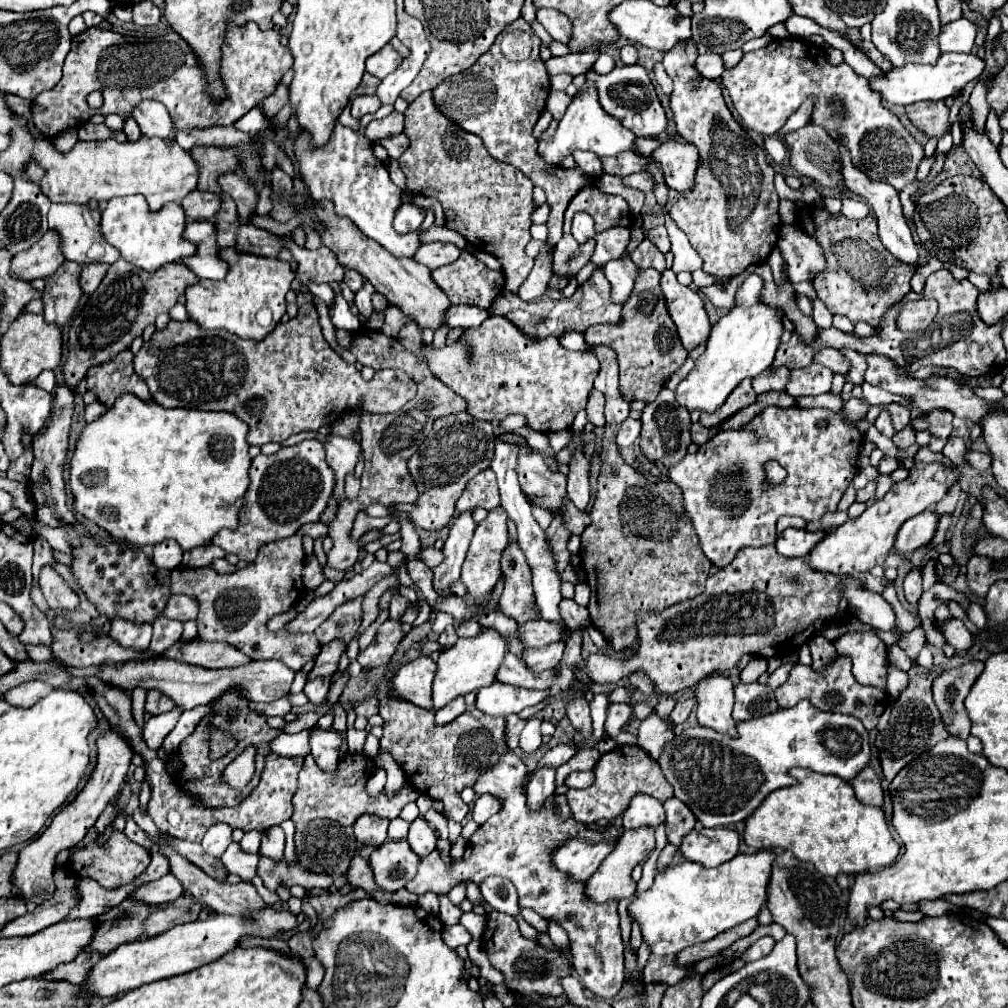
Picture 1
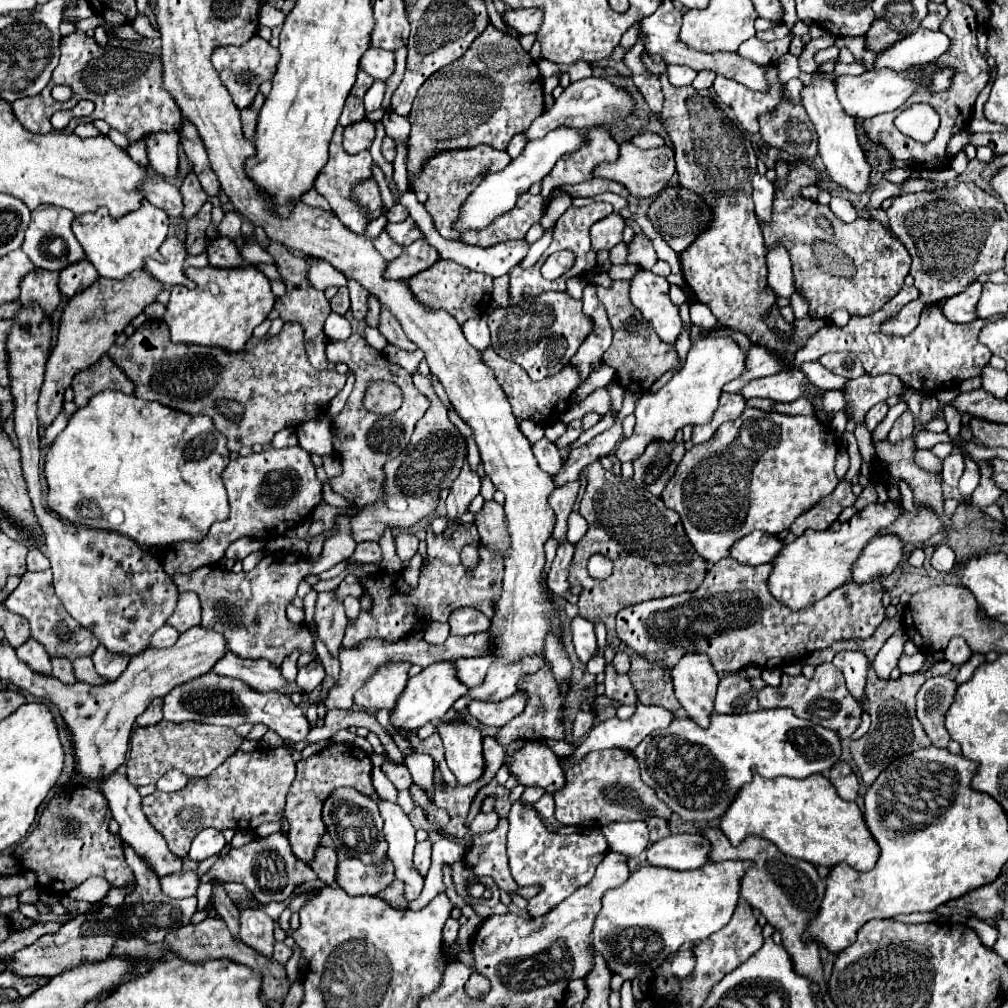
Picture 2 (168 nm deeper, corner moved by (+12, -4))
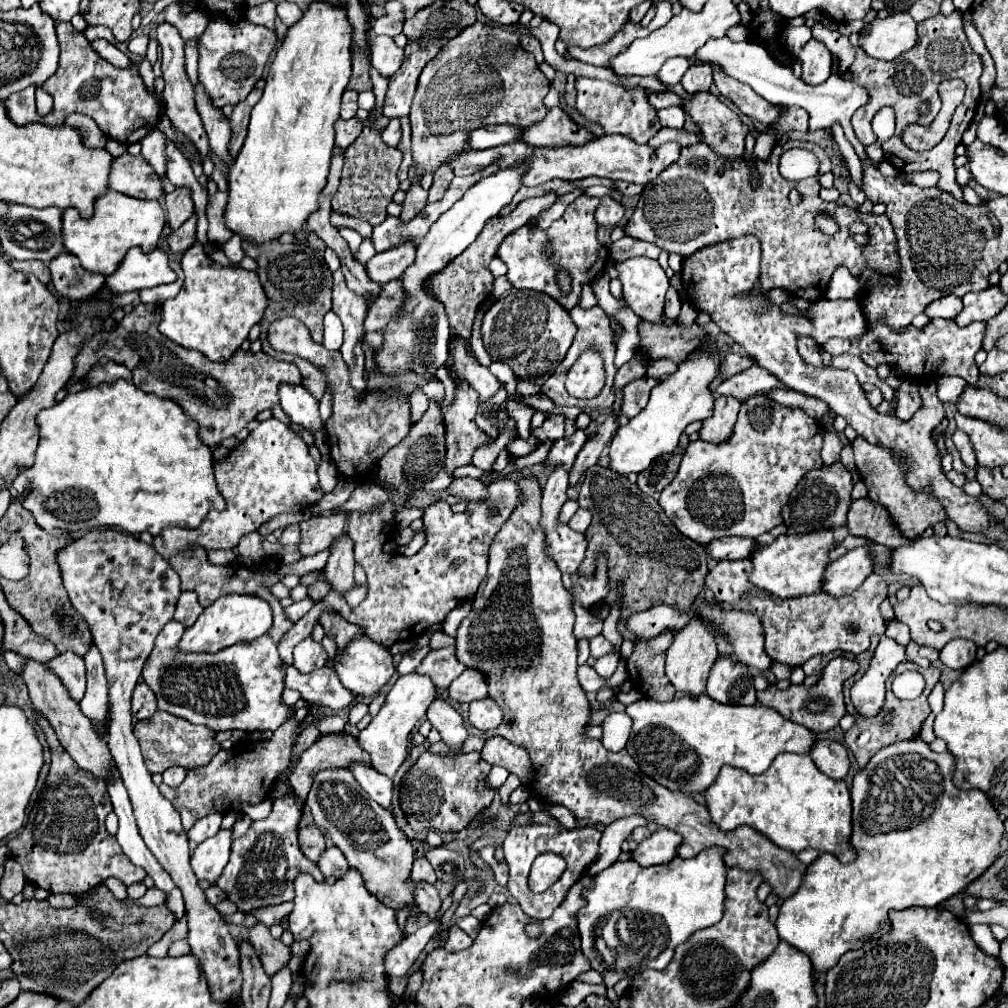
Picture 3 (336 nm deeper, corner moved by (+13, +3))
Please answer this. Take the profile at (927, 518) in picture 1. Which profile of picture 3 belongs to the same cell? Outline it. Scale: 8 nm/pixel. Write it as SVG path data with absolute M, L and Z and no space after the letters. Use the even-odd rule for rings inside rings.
M858 547L836 559L828 565L828 573L824 573L824 589L822 593L842 597L856 591L864 579L872 573L872 557L868 547Z

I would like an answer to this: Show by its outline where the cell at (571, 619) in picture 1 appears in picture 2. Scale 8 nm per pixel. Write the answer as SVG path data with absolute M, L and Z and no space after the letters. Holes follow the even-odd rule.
M575 616L569 624L571 636L573 636L573 646L577 656L587 662L595 652L597 652L597 638L595 638L595 630L593 624L581 616Z

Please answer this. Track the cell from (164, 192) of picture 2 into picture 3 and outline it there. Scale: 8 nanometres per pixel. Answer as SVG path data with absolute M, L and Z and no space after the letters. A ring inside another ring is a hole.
M124 153L112 163L112 173L108 177L108 189L124 193L136 199L158 199L162 191L162 181L156 171L144 161L142 155Z

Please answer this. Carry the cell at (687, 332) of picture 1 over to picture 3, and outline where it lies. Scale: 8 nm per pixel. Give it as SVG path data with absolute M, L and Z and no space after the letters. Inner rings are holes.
M632 257L628 261L608 261L618 269L618 279L624 287L624 301L644 319L662 321L664 295L668 291L668 277L658 261L648 257Z

